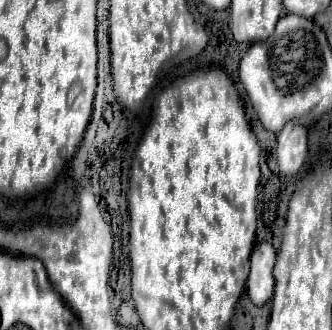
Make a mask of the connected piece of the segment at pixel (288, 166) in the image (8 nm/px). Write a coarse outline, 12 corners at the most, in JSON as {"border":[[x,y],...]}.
{"border":[[289,122],[277,134],[283,176],[297,176],[309,156],[307,128]]}

